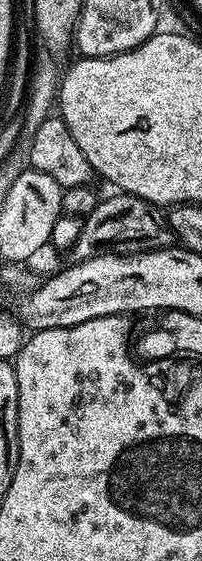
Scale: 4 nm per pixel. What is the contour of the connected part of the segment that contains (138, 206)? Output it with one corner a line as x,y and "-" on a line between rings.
114,192
111,198
103,197
98,207
85,215
72,254
81,260
95,258
98,254
142,254
145,250
164,250
167,245
167,215
140,196

